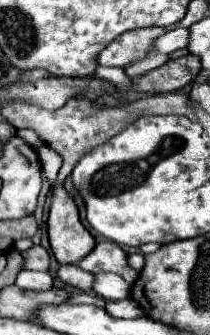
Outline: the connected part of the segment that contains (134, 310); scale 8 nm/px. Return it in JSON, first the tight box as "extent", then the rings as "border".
{"extent":[106,300,144,319],"border":[[[133,300],[106,301],[106,311],[115,318],[135,319],[144,316],[143,309]]]}

